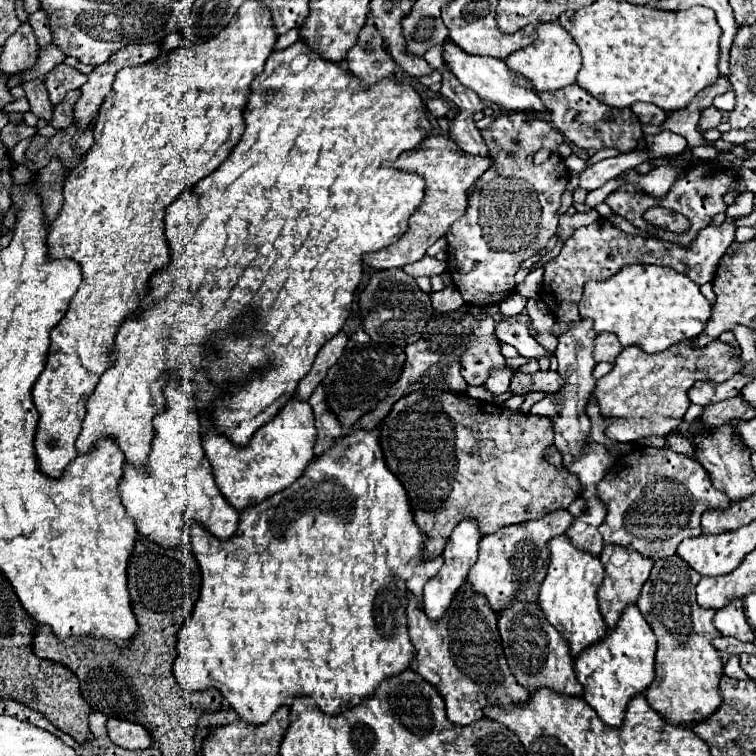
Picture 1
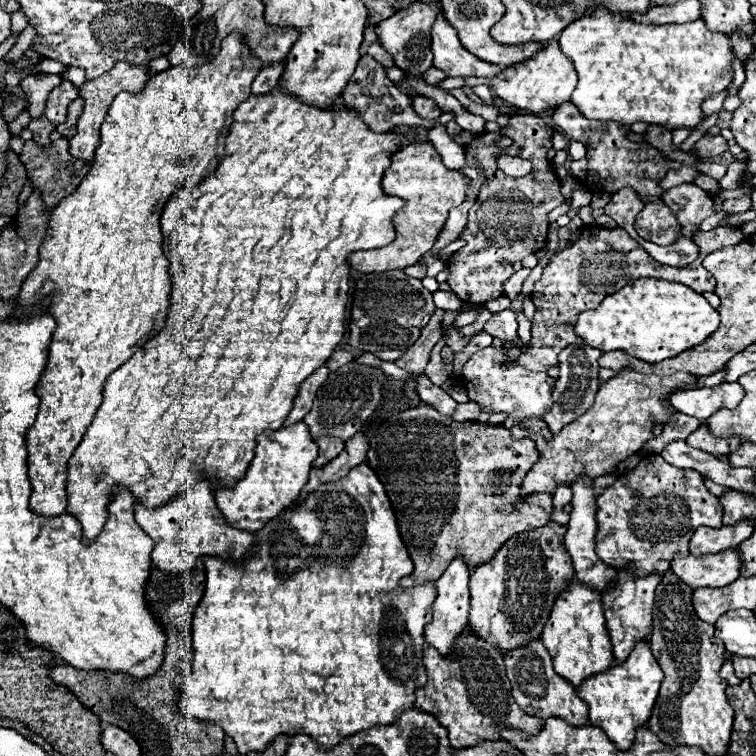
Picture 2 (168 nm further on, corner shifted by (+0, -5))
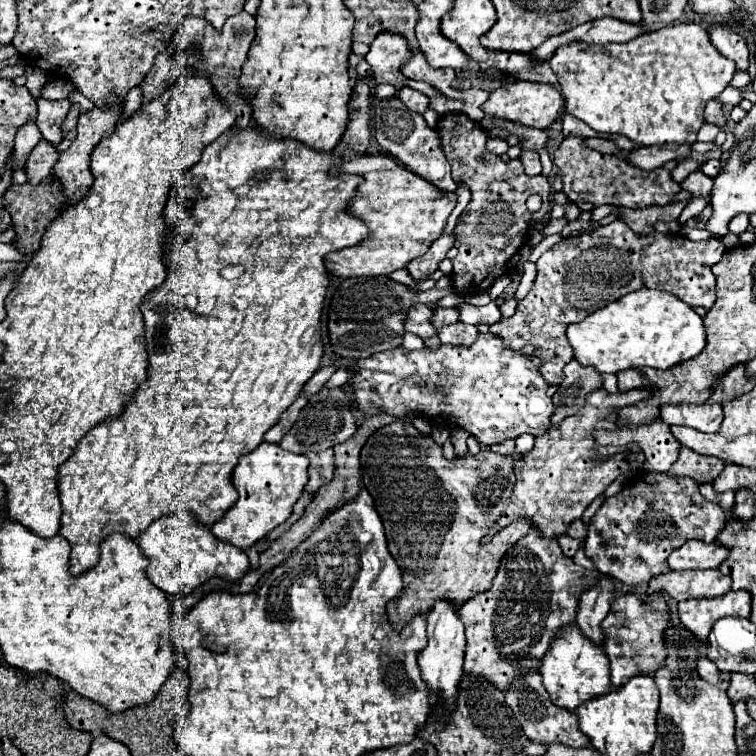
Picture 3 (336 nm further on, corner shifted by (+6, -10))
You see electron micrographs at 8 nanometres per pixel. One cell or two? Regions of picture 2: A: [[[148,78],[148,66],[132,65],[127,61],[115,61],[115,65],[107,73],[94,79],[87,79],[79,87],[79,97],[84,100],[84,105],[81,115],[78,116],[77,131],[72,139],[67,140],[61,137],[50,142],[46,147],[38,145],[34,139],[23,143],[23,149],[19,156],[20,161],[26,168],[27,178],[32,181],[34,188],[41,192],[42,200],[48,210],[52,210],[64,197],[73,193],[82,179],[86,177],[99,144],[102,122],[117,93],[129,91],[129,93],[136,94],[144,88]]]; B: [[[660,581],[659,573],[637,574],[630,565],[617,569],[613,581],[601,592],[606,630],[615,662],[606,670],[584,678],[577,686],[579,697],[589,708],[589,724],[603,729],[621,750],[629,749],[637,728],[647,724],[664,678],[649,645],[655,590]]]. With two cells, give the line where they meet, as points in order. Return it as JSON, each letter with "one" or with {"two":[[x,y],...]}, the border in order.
{"A":{"two":[[69,140],[68,151],[73,156],[84,158],[90,162]]},"B":{"two":[[648,640],[641,638],[632,646],[627,657],[615,662]]}}

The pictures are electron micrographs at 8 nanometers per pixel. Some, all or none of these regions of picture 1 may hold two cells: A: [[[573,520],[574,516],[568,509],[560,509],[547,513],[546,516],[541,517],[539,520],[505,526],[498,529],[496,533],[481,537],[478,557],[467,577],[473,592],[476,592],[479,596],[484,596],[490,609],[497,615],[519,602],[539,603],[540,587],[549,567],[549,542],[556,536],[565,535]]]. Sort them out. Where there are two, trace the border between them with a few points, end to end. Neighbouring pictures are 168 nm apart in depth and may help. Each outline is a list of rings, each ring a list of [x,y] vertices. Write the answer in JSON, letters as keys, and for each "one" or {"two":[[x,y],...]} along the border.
{"A":"one"}

